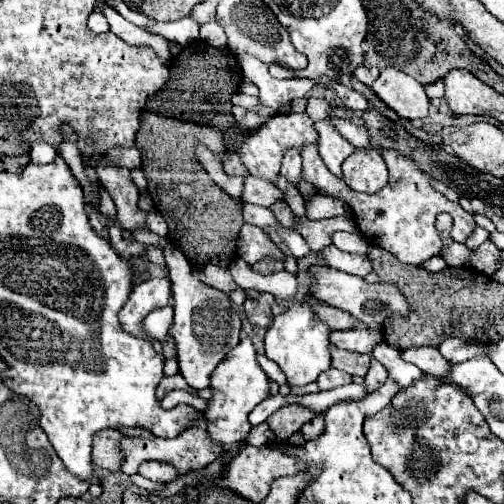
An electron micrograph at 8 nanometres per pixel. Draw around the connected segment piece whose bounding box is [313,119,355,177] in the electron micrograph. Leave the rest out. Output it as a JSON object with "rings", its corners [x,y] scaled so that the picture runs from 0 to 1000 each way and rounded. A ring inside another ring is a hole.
{"rings":[[[649,236],[625,240],[625,260],[633,264],[633,308],[641,315],[641,323],[649,327],[649,335],[657,343],[665,343],[669,351],[677,351],[677,323],[681,315],[688,315],[704,296],[692,288],[692,280],[685,280],[681,272],[669,268],[669,260],[657,252],[657,244]]]}

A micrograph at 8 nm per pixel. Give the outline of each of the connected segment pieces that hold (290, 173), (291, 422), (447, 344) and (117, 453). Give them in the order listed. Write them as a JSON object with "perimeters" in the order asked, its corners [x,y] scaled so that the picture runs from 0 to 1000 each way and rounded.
{"perimeters":[[[[589,296],[565,300],[558,323],[558,347],[569,351],[569,359],[577,359],[581,367],[589,367],[589,359],[597,355],[597,308]]],[[[565,804],[530,831],[530,843],[550,863],[550,871],[569,875],[581,855],[593,855],[597,843],[621,827],[625,823],[597,804]]],[[[887,669],[871,685],[871,696],[891,720],[915,720],[923,712],[935,712],[935,708],[958,700],[958,692],[950,685],[931,685],[919,673],[907,673],[907,669]]],[[[208,851],[200,863],[188,863],[185,871],[185,919],[192,929],[230,937],[238,931],[248,903],[236,887],[236,879],[248,871],[228,851]]]]}

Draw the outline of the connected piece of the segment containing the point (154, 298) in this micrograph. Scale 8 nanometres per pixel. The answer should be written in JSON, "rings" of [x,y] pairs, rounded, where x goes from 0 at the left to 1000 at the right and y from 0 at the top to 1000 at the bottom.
{"rings":[[[300,550],[280,558],[264,577],[248,609],[240,613],[240,641],[248,657],[272,669],[288,669],[280,637],[308,613],[339,601],[339,558],[331,550]]]}

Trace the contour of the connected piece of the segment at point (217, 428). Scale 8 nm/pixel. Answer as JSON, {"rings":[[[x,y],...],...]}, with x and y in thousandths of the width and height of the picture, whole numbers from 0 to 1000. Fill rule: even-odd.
{"rings":[[[498,669],[478,673],[478,681],[454,696],[454,704],[431,724],[423,740],[419,772],[427,772],[423,792],[411,800],[407,831],[415,839],[415,859],[435,879],[446,879],[446,895],[482,875],[498,851],[498,839],[490,835],[494,815],[506,812],[522,792],[534,786],[534,748],[510,720],[510,696],[502,688]]]}

